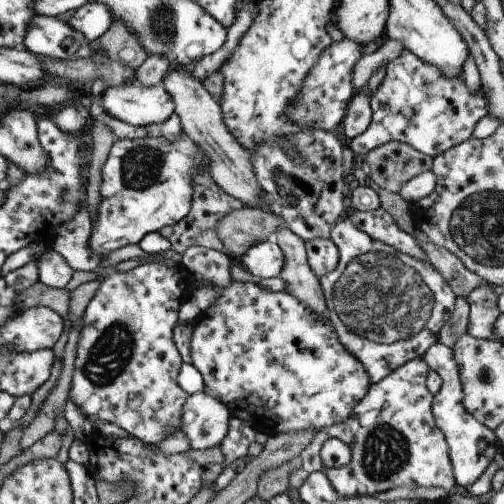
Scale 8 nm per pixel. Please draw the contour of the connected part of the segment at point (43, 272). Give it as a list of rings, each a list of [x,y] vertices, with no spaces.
[[[49,247],[38,262],[39,281],[55,289],[64,289],[70,282],[74,269],[64,260],[64,257]]]

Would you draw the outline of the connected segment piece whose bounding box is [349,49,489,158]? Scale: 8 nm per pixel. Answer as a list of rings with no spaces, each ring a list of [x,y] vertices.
[[[404,49],[394,60],[387,62],[386,76],[378,88],[369,96],[372,118],[370,126],[357,137],[350,140],[349,148],[353,154],[368,154],[373,148],[388,141],[406,143],[422,154],[437,157],[450,147],[456,146],[473,136],[473,130],[480,119],[489,114],[489,102],[482,88],[471,92],[464,76],[446,76],[435,64],[420,60],[412,51]]]

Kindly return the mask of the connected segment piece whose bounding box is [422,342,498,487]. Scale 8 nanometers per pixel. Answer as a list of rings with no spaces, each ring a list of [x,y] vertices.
[[[438,342],[433,344],[423,358],[430,369],[435,370],[442,379],[440,390],[434,395],[432,412],[436,426],[444,433],[449,446],[449,455],[453,466],[455,481],[460,486],[471,486],[490,466],[492,456],[496,452],[494,444],[498,444],[495,431],[480,424],[463,405],[463,388],[458,365],[451,348]]]

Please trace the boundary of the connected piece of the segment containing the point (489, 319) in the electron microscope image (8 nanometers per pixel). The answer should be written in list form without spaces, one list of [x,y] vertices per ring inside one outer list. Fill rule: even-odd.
[[[490,284],[479,286],[466,299],[469,304],[467,333],[477,339],[493,338],[493,324],[501,312],[492,286]]]

